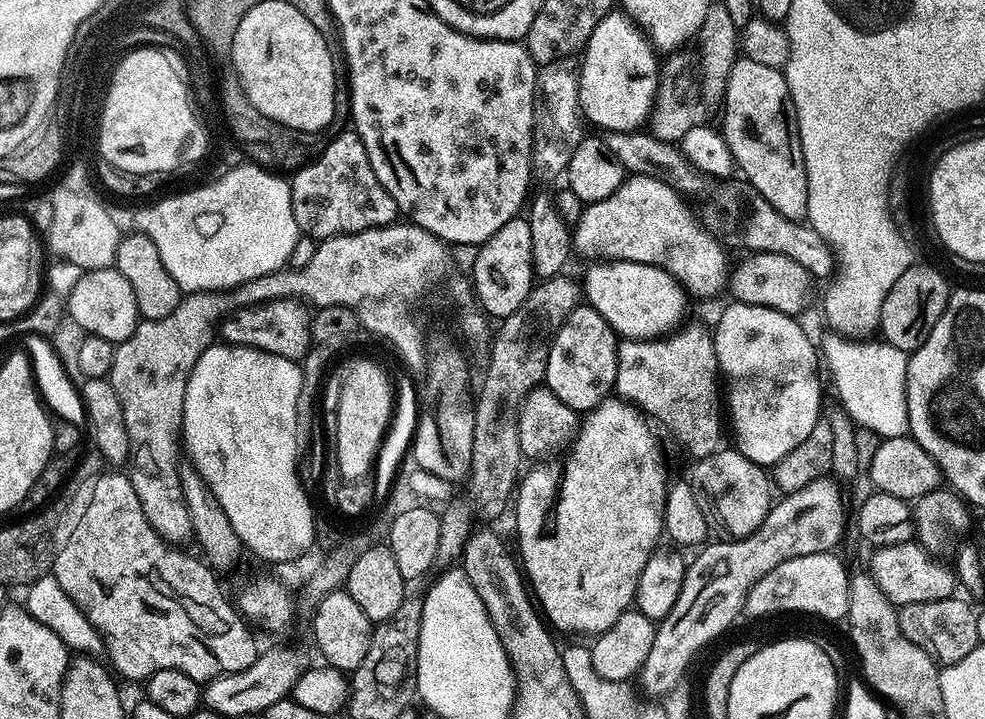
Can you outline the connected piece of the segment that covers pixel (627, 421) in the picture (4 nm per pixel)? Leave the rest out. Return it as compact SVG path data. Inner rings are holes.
M619 398L603 400L597 408L583 417L580 430L576 433L575 440L570 445L567 453L568 461L564 464L564 472L560 468L551 468L551 463L540 462L519 481L518 491L514 496L514 508L516 506L516 537L515 539L524 546L524 555L527 557L528 569L532 573L532 580L536 583L535 593L540 593L544 600L548 613L557 624L563 628L600 629L610 630L614 622L622 613L633 607L638 590L638 578L642 578L642 566L650 558L650 554L656 551L662 540L664 530L664 498L666 495L666 479L664 480L664 456L648 429L648 423L637 409Z

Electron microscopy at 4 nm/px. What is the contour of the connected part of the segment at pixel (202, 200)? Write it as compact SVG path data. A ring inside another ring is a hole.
M253 162L237 168L229 167L225 176L213 184L204 184L193 192L180 192L157 202L153 208L144 208L136 216L135 227L158 246L162 266L178 282L181 293L223 292L238 288L264 274L279 272L294 250L294 242L302 235L298 222L294 222L292 209L292 185L283 175L260 167Z

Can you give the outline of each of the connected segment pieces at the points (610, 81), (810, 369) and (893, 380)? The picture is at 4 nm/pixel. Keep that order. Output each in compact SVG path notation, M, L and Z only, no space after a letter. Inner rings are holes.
M613 10L607 12L602 18L602 22L598 22L598 26L594 26L594 34L590 34L587 44L582 48L584 61L578 64L578 75L580 77L580 111L589 125L597 124L598 127L604 128L605 133L609 132L634 132L643 129L649 123L652 115L652 106L656 102L656 90L660 87L660 65L657 49L652 47L651 40L640 30L640 25L623 10Z
M729 303L729 308L720 316L716 328L712 332L712 341L714 342L714 350L716 357L720 363L720 370L723 379L726 381L726 412L732 415L732 432L736 435L734 447L746 458L750 458L750 462L761 466L771 466L779 462L782 458L786 458L786 454L790 454L790 450L794 450L794 446L798 446L798 442L802 442L802 438L806 438L806 434L810 434L810 430L814 430L814 426L822 418L820 412L820 372L822 376L822 364L818 359L818 348L810 337L804 333L801 322L795 316L787 316L773 308L766 306L750 306L749 304Z
M833 330L827 334L829 336L824 341L819 341L818 348L822 353L822 364L827 375L828 372L832 375L832 388L840 399L839 407L845 415L863 431L865 428L868 432L877 432L877 437L880 438L909 435L906 394L909 353L876 338L849 338Z

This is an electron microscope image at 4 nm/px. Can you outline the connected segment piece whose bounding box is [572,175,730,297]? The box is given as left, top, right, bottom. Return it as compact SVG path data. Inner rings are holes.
M629 175L623 184L610 194L610 198L602 198L598 202L585 207L582 218L572 228L572 247L592 262L625 260L626 262L642 262L655 268L666 270L679 282L685 293L696 296L716 296L727 289L730 284L729 253L725 245L708 232L703 223L684 205L685 197L676 189L666 186L666 182L658 182L658 178Z

